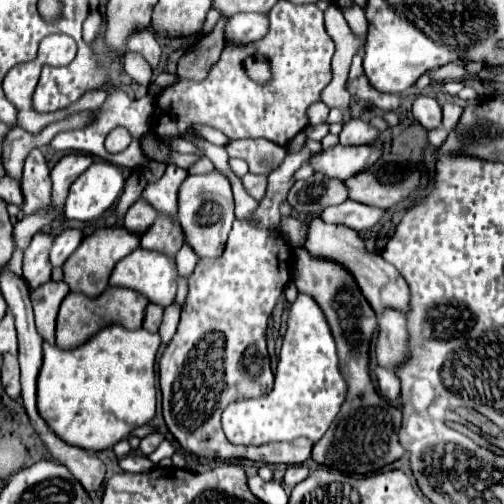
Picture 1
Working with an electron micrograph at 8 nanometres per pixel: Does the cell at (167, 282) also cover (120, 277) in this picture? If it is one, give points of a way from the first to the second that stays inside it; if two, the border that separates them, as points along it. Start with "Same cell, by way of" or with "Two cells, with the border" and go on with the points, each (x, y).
Same cell, by way of (143, 281)

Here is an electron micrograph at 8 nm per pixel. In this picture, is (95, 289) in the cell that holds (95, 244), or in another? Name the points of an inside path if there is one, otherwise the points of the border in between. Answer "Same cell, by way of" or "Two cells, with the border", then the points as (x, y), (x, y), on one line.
Same cell, by way of (91, 288)

